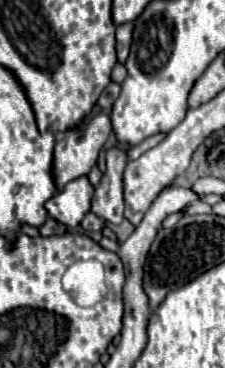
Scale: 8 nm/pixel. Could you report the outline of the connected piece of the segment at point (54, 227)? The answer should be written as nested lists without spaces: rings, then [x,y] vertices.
[[[46,219],[46,223],[40,227],[40,235],[44,235],[44,237],[58,235],[58,233],[62,233],[62,231],[64,231],[64,227],[62,227],[58,221],[54,221],[54,219]]]

